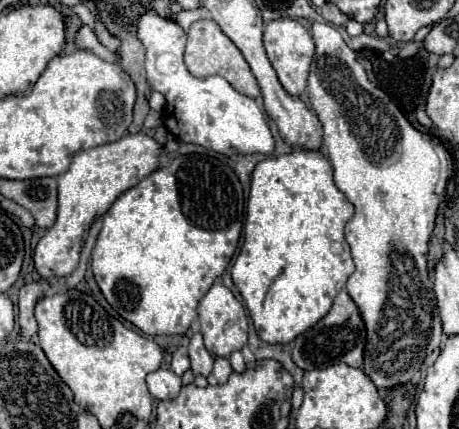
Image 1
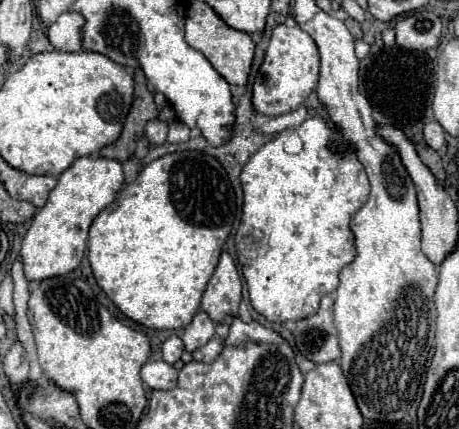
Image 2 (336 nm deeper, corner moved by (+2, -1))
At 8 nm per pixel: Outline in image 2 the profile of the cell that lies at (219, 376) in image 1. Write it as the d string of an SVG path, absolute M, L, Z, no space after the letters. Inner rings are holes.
M213 336L205 346L197 348L197 350L193 352L193 358L199 360L199 362L205 362L205 364L211 364L211 362L221 354L221 344L223 344L223 338Z

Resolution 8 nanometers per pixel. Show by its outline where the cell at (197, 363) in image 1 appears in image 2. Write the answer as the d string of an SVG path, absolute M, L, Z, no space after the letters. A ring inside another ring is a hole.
M199 310L191 320L191 324L185 328L185 334L183 334L185 350L193 352L201 344L207 344L213 336L215 336L215 322L209 318L207 312Z

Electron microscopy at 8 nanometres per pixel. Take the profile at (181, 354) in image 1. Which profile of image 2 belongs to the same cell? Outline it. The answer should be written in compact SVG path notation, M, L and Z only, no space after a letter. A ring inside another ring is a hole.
M179 336L167 338L167 340L163 342L161 352L163 352L163 360L165 360L167 364L175 364L175 362L181 358L181 354L183 354L183 340L181 340Z

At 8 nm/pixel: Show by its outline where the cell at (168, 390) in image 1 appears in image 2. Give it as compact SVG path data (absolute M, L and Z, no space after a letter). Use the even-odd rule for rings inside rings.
M163 360L147 362L141 368L141 378L147 386L155 390L169 390L177 384L177 370L171 364L165 364Z

